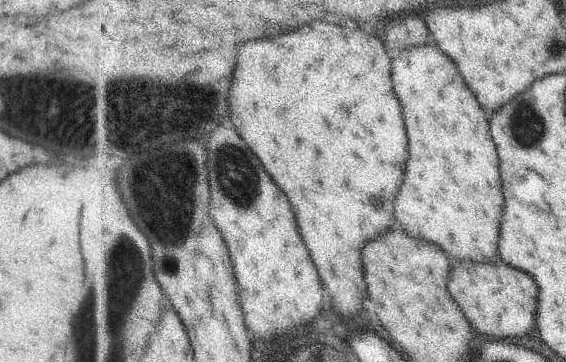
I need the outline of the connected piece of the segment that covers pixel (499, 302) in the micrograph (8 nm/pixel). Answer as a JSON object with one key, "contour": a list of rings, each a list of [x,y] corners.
{"contour":[[[466,260],[454,268],[450,288],[480,334],[493,336],[494,340],[511,340],[532,334],[540,304],[540,284],[530,272],[514,268],[504,260],[496,264]]]}

